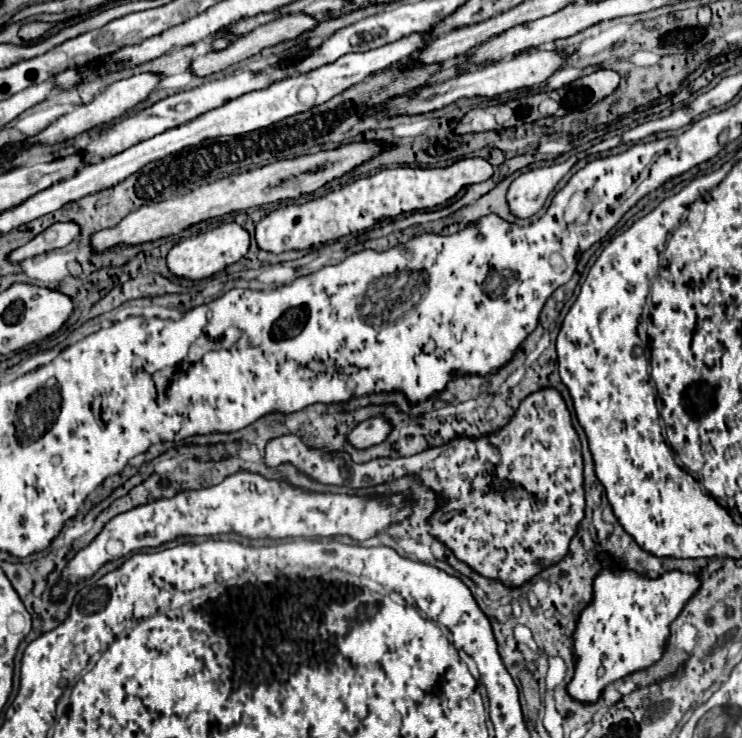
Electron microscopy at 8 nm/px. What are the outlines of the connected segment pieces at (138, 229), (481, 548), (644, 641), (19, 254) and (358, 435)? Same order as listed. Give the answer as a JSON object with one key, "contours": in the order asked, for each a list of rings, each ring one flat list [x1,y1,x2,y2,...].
{"contours":[[[352,142,352,144,344,144,336,150,326,150,326,152,318,152,312,156,300,156,300,158,292,158,292,160,280,160,280,162,274,162,274,164,268,164,262,168,254,168,254,170,200,186,174,200,166,200,166,202,160,202,154,206,142,206,142,208,130,212,126,218,122,218,116,226,104,228,104,230,96,232,96,236,90,236,92,250,100,254,100,252,106,252,120,244,138,246,138,244,152,242,158,238,174,236,192,224,198,224,198,222,204,222,204,220,216,218,216,216,224,216,228,212,240,212,240,210,246,210,252,206,262,206,262,204,278,202,278,200,290,200,290,198,298,198,302,194,310,194,310,192,318,190,320,186,324,186,326,182,340,178,342,174,350,172,358,164,370,160,382,148,384,146,380,142]],[[544,388,530,394,514,414,508,426,498,434,484,436,478,440,456,438,446,446,424,450,410,458,376,458,366,464,356,464,350,458,322,456,318,450,310,450,304,442,294,436,278,436,266,444,264,462,268,468,278,468,290,462,308,478,320,484,348,486,352,490,364,490,366,486,380,486,404,476,418,478,422,484,432,488,444,502,430,518,430,534,444,542,452,554,468,564,474,572,484,578,498,580,508,588,520,588,540,574,546,566,558,564,568,554,568,544,576,536,576,528,584,518,584,478,582,478,582,452,580,440,572,426,570,412,562,396,554,388]],[[600,554,600,562,604,570,594,580,594,598,580,614,574,632,578,662,568,694,580,702,596,702,606,684,654,664,662,656,672,620,700,588,696,574,666,572,658,580,646,580,632,570,620,570,606,554]],[[72,222,52,224,50,228,40,232,36,238,32,238,28,244,12,250,8,254,8,260,10,262,22,262,24,258,38,256,38,254,44,254,44,252,54,250,54,248,62,248,62,246,70,244,74,238,78,238,78,236,80,236,80,228,76,224,72,224]],[[372,418,366,422,360,422,350,434,348,434,348,444,354,448,370,448,374,444,380,444,386,440,390,434,392,426,384,418]]]}

